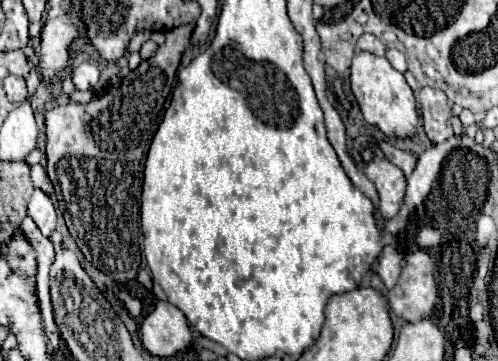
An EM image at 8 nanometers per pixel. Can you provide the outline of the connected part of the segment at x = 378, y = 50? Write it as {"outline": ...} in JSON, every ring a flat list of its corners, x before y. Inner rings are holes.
{"outline":[[363,34,359,38,359,42,357,42,357,48,359,50,367,50,367,52,371,52,375,56,385,56,385,52,387,52,385,42,381,42,379,38,375,38,373,34]]}

